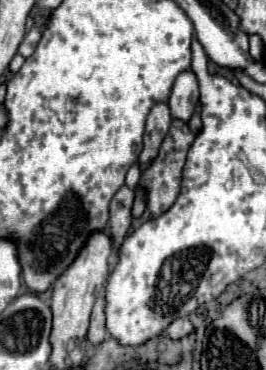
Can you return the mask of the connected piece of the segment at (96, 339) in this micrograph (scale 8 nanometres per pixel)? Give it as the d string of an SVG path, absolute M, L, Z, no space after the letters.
M99 296L95 306L93 306L93 314L91 314L91 326L89 326L89 344L99 344L105 338L109 338L109 332L105 328L105 296Z

